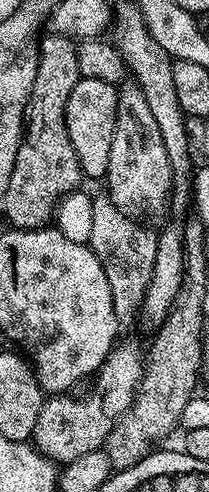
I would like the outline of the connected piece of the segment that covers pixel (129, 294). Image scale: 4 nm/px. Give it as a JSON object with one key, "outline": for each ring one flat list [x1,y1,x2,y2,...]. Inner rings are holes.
{"outline":[[96,197,93,201,93,232,91,233,91,251,101,260,109,288,113,292,114,314,121,324,133,322,143,303,143,285,145,276,151,273,155,259,156,235,146,230,134,218,128,218,111,202,110,197],[123,306,123,310,119,310]]}

